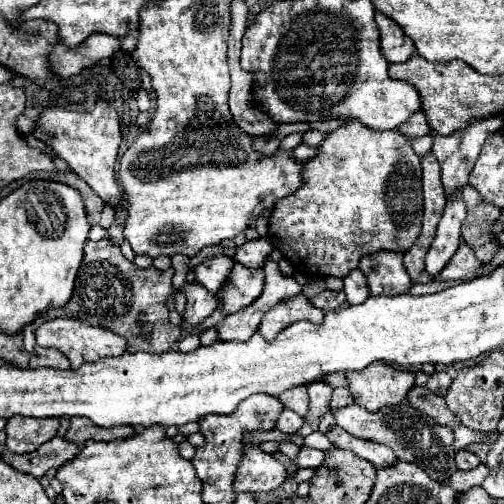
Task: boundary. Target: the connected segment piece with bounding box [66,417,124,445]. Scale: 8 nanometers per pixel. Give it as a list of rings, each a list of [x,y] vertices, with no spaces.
[[[74,417],[74,419],[70,419],[70,429],[66,433],[66,439],[74,441],[76,445],[82,445],[90,437],[94,441],[112,441],[112,439],[124,435],[124,433],[118,433],[118,431],[122,431],[122,427],[104,429],[104,427],[90,423],[90,419],[86,419],[86,417]]]

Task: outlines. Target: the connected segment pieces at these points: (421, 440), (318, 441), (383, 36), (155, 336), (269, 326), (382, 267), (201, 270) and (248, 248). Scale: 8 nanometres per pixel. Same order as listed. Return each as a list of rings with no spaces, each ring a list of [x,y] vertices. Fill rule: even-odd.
[[[406,401],[400,405],[384,407],[382,411],[368,411],[358,405],[348,405],[334,411],[334,419],[338,427],[348,431],[350,435],[366,441],[374,441],[380,445],[390,447],[400,461],[418,463],[434,481],[446,481],[454,471],[458,471],[454,463],[454,449],[452,449],[452,429],[438,427],[430,417],[422,415],[414,407],[410,407]]]
[[[314,431],[314,433],[310,433],[308,437],[304,437],[304,447],[314,447],[314,449],[322,449],[322,451],[326,451],[326,449],[330,449],[330,447],[334,447],[320,431]]]
[[[376,11],[376,23],[380,29],[380,47],[388,63],[402,63],[416,53],[414,41],[402,31],[402,27],[394,19]]]
[[[88,241],[84,247],[84,259],[78,269],[72,299],[64,309],[50,309],[32,321],[32,329],[38,329],[44,321],[54,317],[72,317],[88,321],[94,327],[104,327],[128,339],[128,351],[166,353],[180,339],[180,329],[168,323],[168,297],[176,297],[172,287],[174,271],[160,271],[156,267],[140,269],[132,261],[124,259],[118,245],[112,241]]]
[[[304,293],[288,297],[284,301],[280,301],[276,307],[272,307],[264,315],[264,319],[258,327],[258,333],[264,339],[274,339],[278,335],[278,331],[282,331],[282,327],[288,327],[290,323],[300,321],[300,319],[306,319],[314,325],[322,323],[322,319],[324,319],[324,311],[314,307]]]
[[[376,251],[374,255],[364,255],[358,263],[362,269],[370,295],[400,295],[412,285],[400,251]]]
[[[212,257],[196,267],[196,281],[200,281],[208,291],[218,293],[228,281],[232,267],[234,261],[230,257]]]
[[[260,237],[260,239],[254,239],[254,241],[246,241],[244,245],[236,247],[234,261],[242,263],[246,267],[262,267],[272,249],[274,249],[274,245],[266,237]]]

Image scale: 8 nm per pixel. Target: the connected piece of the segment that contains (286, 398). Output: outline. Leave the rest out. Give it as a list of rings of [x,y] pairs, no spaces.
[[[294,387],[290,391],[284,391],[280,397],[280,403],[292,411],[296,411],[300,417],[306,415],[308,411],[308,393],[306,387]]]

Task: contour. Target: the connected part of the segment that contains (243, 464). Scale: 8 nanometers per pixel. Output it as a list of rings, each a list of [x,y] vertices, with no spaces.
[[[246,443],[234,475],[234,491],[236,493],[270,491],[280,487],[284,477],[286,477],[286,467],[280,461],[264,453],[258,445]]]

